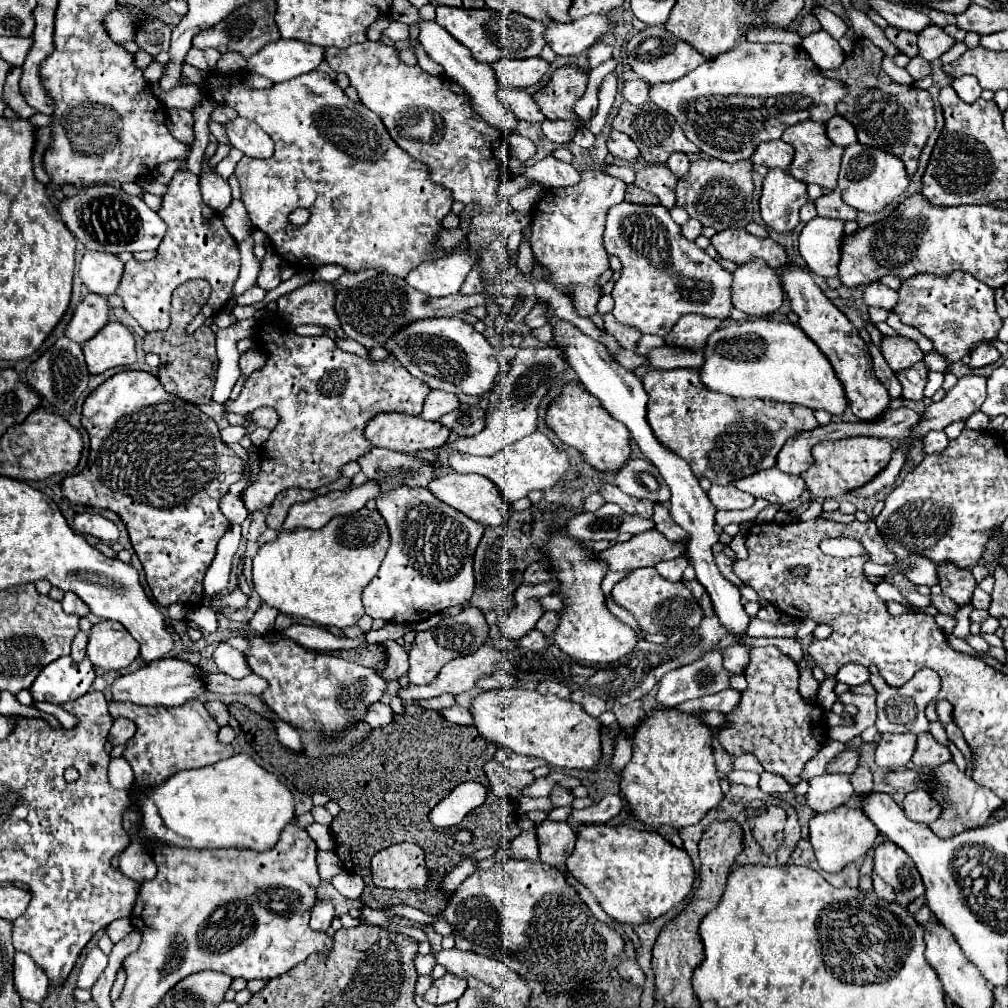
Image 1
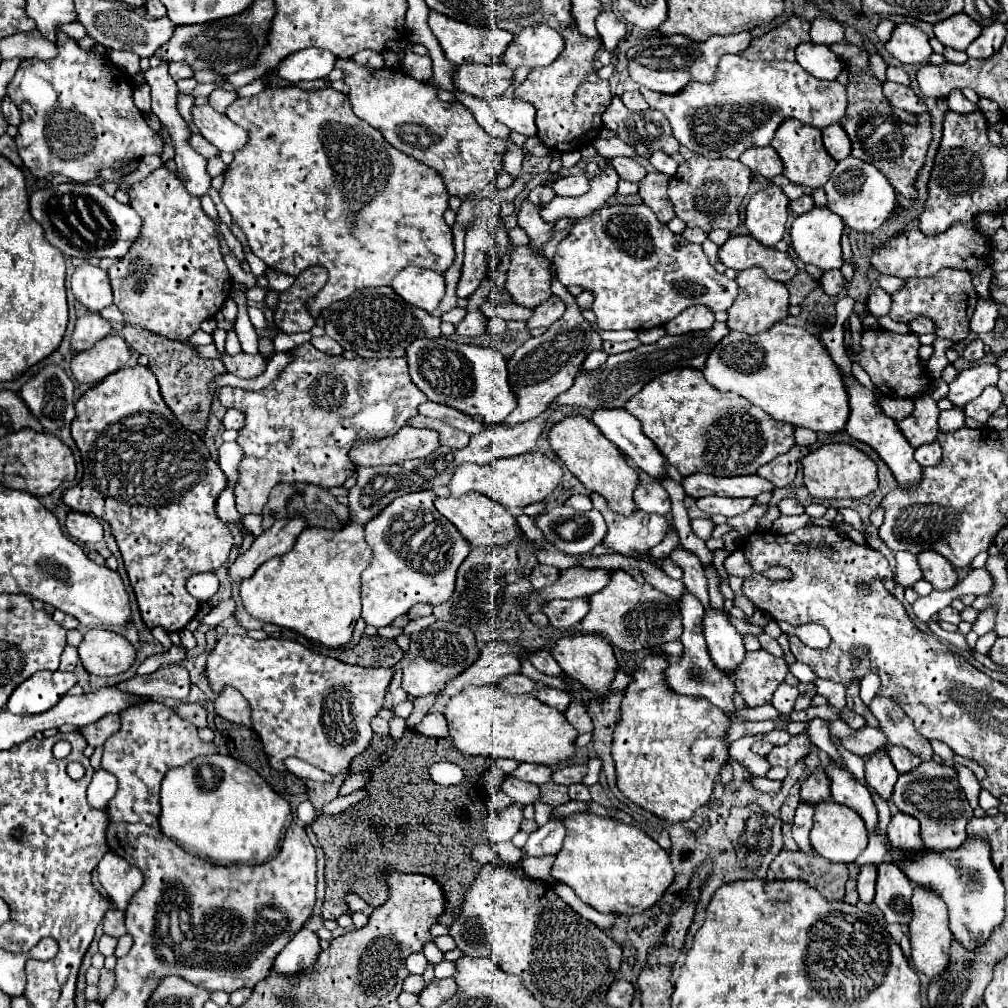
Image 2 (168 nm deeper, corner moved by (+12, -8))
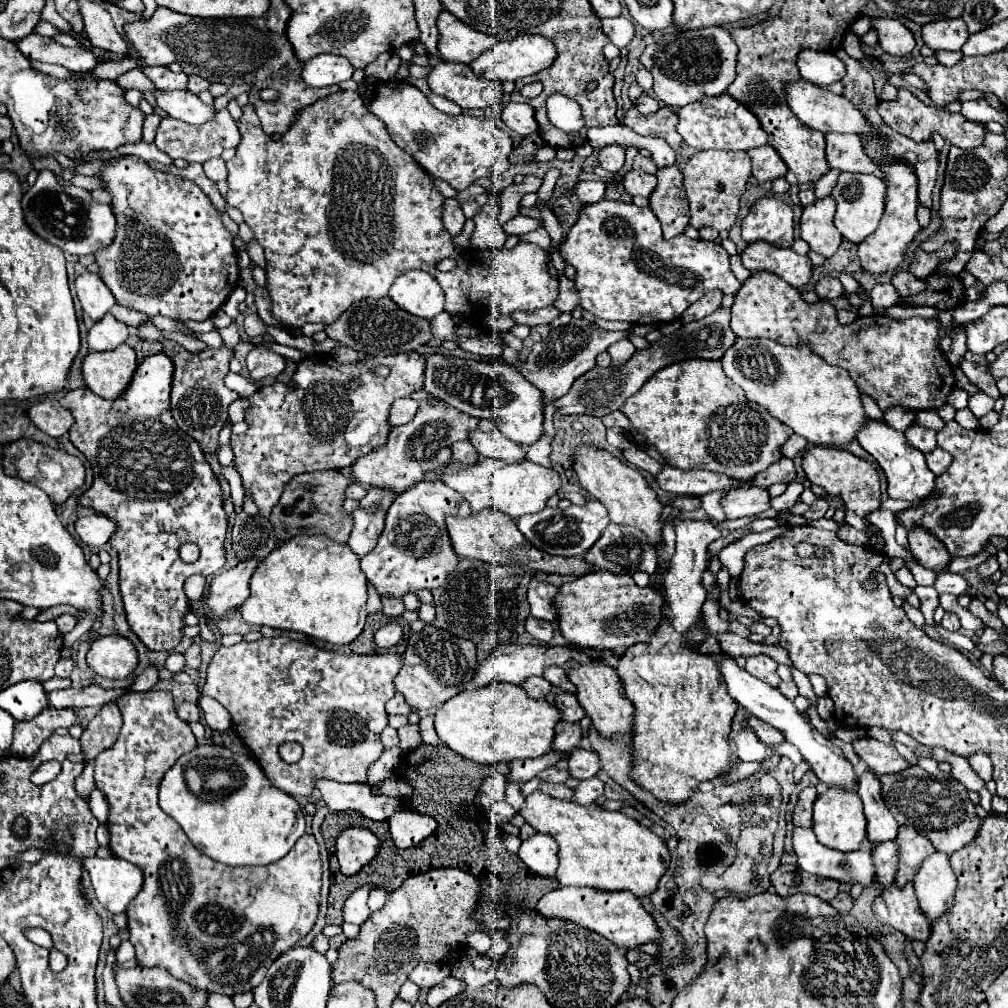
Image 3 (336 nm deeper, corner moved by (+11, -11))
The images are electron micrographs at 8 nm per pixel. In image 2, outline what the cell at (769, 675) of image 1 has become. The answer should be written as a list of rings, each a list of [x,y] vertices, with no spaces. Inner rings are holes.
[[[766,650],[746,652],[742,664],[734,672],[736,690],[742,694],[748,708],[772,702],[774,690],[785,681],[788,664]]]

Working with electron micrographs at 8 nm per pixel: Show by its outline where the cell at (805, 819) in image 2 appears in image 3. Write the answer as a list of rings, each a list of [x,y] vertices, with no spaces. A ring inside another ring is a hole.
[[[795,829],[793,831],[793,851],[799,857],[799,867],[811,875],[817,875],[821,879],[835,879],[839,883],[861,883],[863,887],[875,885],[875,865],[871,851],[853,851],[853,853],[841,853],[835,849],[829,849],[821,845],[811,829]]]

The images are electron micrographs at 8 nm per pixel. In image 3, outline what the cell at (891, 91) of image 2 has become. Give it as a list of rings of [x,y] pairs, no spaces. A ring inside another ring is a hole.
[[[899,89],[899,97],[895,101],[881,101],[879,107],[881,107],[881,113],[885,113],[883,121],[891,129],[895,129],[897,133],[901,133],[913,141],[931,141],[931,135],[939,133],[943,139],[947,139],[951,145],[955,145],[959,149],[973,149],[983,143],[985,133],[987,133],[981,123],[971,123],[961,113],[945,113],[937,107],[927,107],[907,89]]]

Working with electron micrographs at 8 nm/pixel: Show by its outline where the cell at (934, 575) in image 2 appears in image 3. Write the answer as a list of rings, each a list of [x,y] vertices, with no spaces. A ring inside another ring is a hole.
[[[911,527],[909,551],[913,553],[919,565],[933,569],[937,573],[945,571],[951,561],[951,555],[949,551],[945,551],[945,545],[941,545],[939,539],[933,537],[925,527]]]

